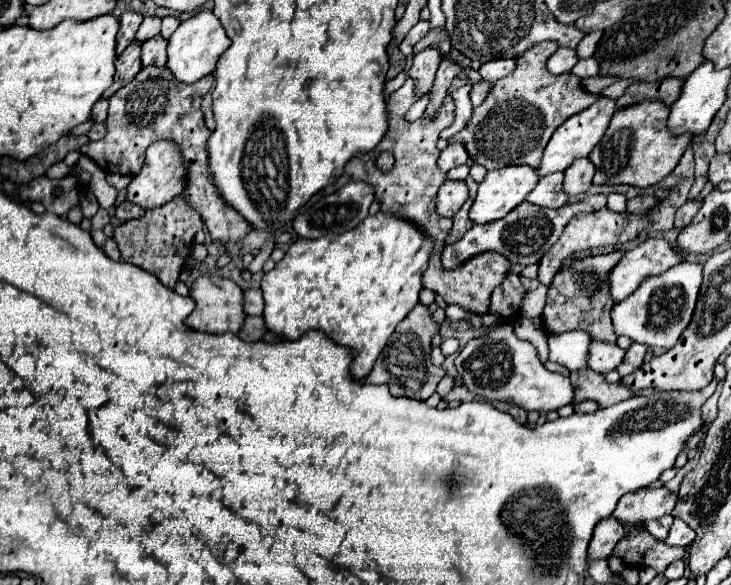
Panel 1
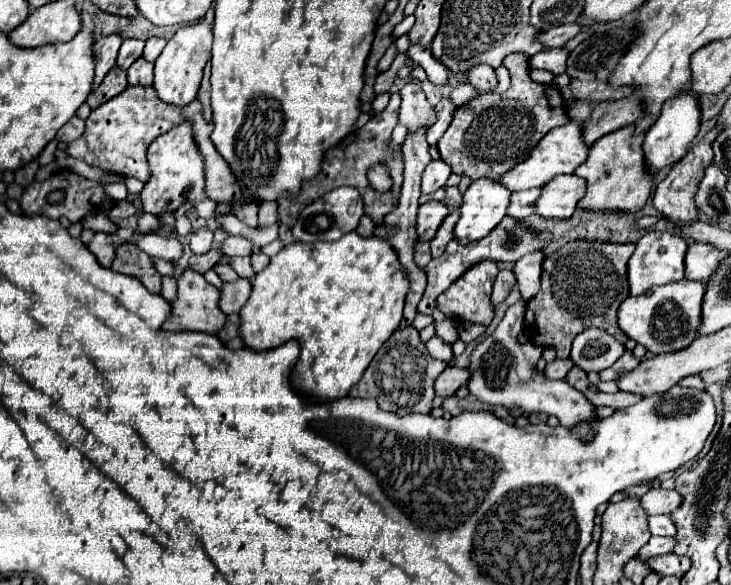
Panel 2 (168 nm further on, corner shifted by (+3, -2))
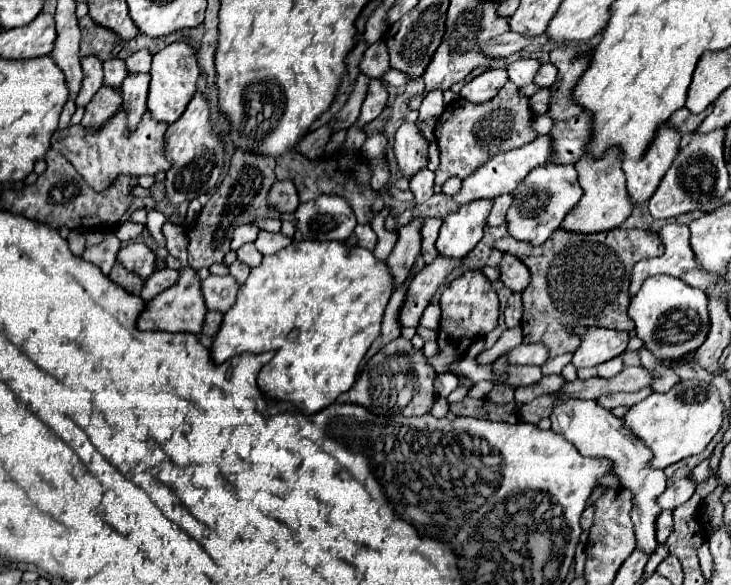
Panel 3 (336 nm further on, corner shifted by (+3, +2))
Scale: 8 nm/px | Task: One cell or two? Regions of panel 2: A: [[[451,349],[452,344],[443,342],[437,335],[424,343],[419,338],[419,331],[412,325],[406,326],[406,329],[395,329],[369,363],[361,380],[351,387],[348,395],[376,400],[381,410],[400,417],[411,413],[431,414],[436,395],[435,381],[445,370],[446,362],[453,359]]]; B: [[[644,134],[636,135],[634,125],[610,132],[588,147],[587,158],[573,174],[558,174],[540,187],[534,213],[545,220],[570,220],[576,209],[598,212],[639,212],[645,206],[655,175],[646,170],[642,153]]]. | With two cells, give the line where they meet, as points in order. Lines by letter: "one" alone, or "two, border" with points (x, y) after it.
A: two, border (426, 343), (426, 350), (433, 357), (445, 362)
B: two, border (574, 174), (581, 177), (585, 183), (585, 192), (578, 201), (577, 207)

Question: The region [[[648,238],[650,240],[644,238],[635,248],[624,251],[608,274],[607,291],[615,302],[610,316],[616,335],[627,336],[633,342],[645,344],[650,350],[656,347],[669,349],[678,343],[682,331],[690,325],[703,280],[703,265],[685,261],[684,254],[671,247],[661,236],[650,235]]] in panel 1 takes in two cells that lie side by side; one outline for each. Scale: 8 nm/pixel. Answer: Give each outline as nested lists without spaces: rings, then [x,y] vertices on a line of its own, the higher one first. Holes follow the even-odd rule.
[[[648,236],[650,240],[644,238],[635,248],[627,249],[622,253],[620,261],[617,262],[607,277],[607,291],[614,302],[621,302],[627,296],[630,296],[634,289],[640,285],[649,276],[663,274],[666,270],[672,268],[675,264],[685,261],[684,254],[668,244],[667,240],[661,236]]]
[[[687,261],[675,264],[663,274],[647,277],[630,296],[621,302],[615,302],[611,308],[610,316],[615,334],[645,344],[650,350],[656,347],[673,348],[682,331],[690,325],[702,280],[703,265]]]

